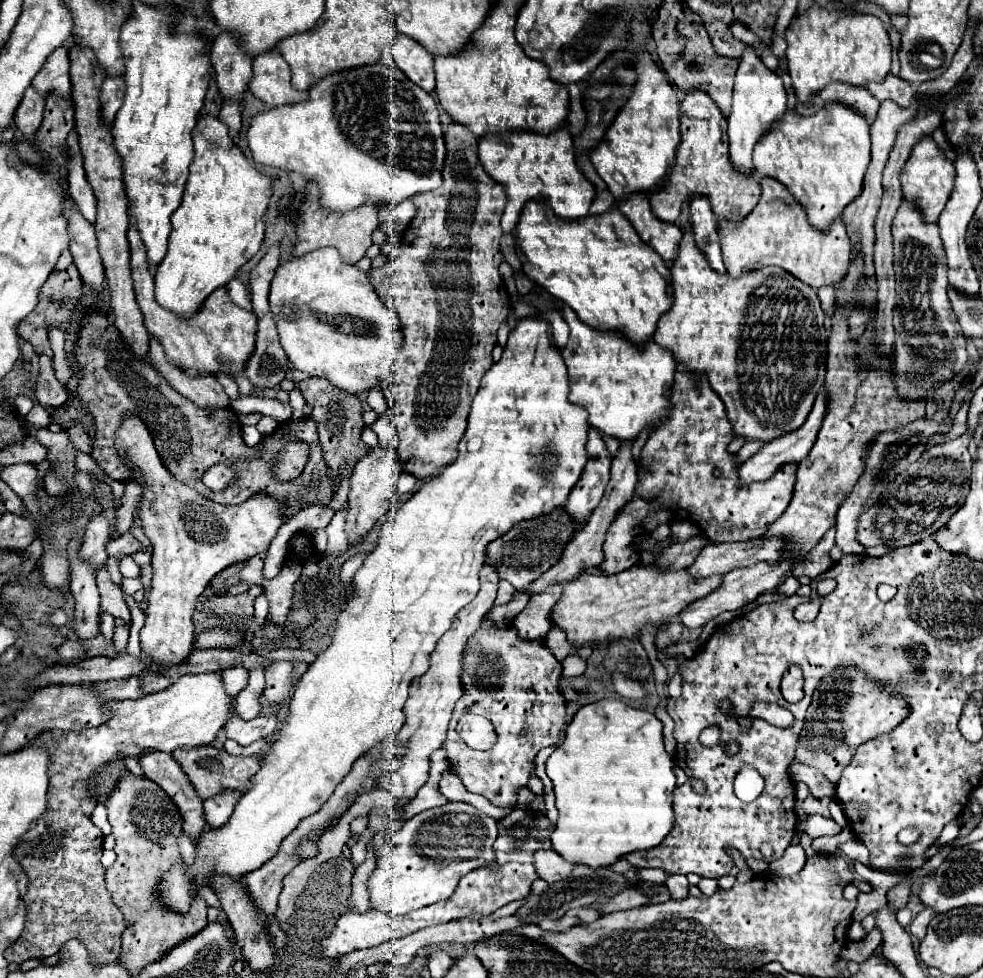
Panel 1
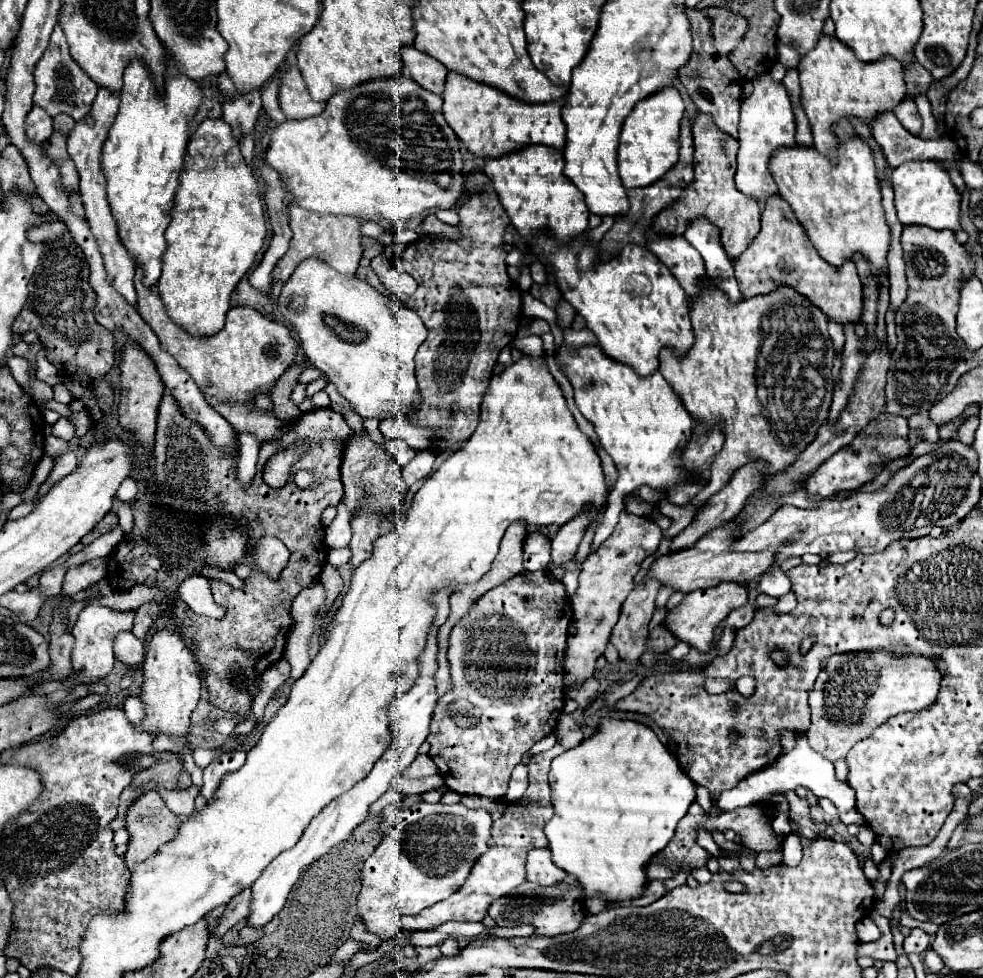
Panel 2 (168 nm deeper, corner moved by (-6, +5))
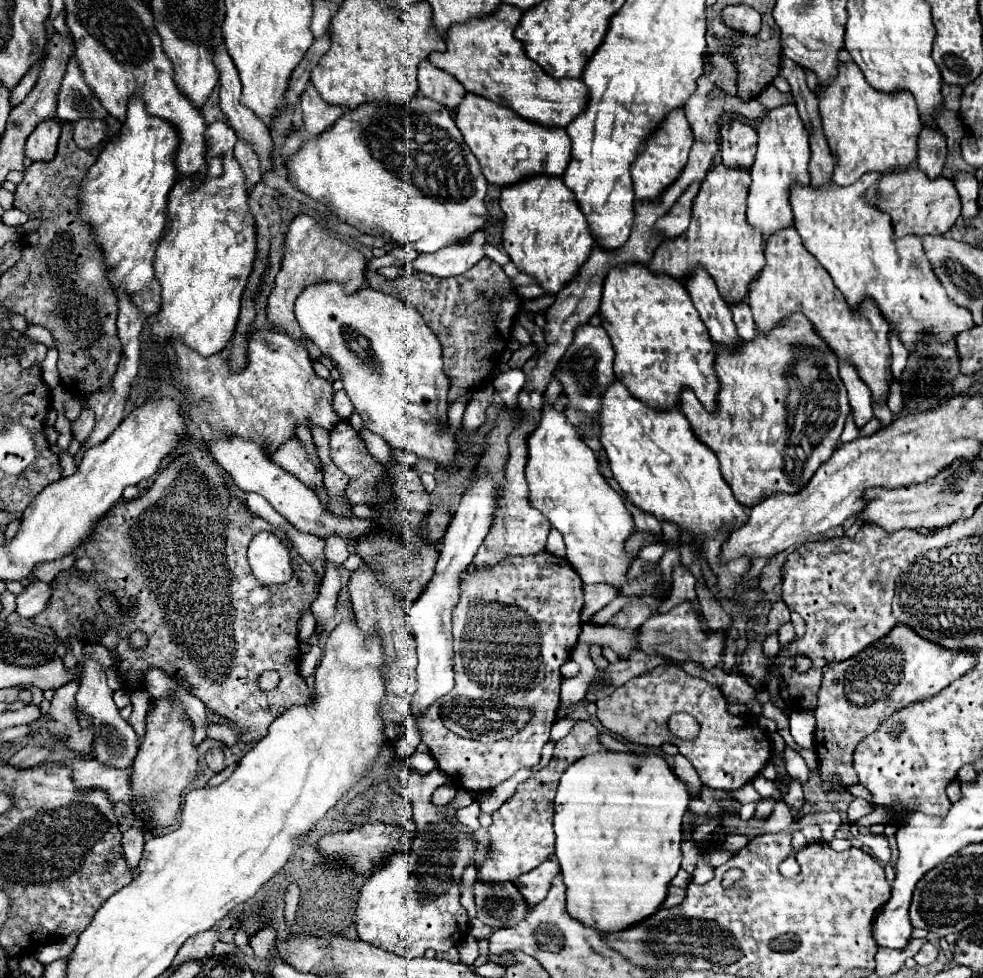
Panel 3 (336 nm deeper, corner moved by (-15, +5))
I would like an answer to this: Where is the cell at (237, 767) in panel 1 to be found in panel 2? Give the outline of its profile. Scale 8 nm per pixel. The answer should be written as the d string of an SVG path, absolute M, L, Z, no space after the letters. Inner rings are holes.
M159 753L159 761L153 767L143 769L133 777L133 785L159 781L169 789L183 791L183 785L179 781L181 771L183 771L183 759L177 753Z

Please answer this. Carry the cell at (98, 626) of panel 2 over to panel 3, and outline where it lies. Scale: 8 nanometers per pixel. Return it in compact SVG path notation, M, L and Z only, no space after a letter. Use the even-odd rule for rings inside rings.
M84 657L82 683L76 693L76 705L78 711L92 717L96 761L104 761L106 765L116 765L116 769L130 769L136 757L136 749L140 747L140 737L134 733L132 725L120 717L120 709L116 707L112 695L114 691L106 683L106 669L98 661Z

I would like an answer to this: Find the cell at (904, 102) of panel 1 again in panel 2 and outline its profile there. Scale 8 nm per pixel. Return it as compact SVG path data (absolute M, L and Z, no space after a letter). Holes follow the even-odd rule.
M907 95L907 101L903 101L903 103L899 103L895 107L895 115L897 115L897 119L903 123L903 127L907 131L911 131L913 135L919 135L919 131L921 131L921 117L917 113L915 101L909 95Z

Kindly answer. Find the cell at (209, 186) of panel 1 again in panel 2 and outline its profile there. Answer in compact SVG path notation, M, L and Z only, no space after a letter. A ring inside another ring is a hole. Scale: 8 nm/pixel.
M205 119L191 135L171 223L165 231L167 251L157 289L171 321L197 337L217 333L231 307L229 295L255 261L265 235L259 183L239 151L231 125L223 119Z

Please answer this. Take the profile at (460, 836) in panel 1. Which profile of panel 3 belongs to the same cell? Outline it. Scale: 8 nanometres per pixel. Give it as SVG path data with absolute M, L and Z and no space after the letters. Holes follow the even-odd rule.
M414 803L414 817L416 817L416 835L410 843L408 853L394 853L388 863L374 873L360 889L358 903L356 903L356 933L358 939L372 943L384 951L392 951L402 957L424 957L426 949L436 949L438 953L450 951L456 947L468 929L468 913L460 905L460 879L466 869L466 863L472 859L476 843L470 835L456 831L448 817L454 815L450 807L436 807L432 803Z

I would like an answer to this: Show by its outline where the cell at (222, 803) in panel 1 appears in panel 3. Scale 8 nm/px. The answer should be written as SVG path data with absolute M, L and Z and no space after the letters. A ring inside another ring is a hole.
M210 749L210 751L206 753L204 761L206 761L206 765L208 765L212 771L220 773L220 771L224 769L224 751L222 751L222 749Z

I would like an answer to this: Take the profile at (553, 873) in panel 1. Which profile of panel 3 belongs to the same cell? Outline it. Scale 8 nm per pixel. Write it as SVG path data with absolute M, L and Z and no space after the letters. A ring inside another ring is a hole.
M546 859L540 867L516 877L514 885L518 887L518 891L522 893L526 905L532 909L534 905L538 905L546 895L548 895L548 889L550 889L550 883L552 879L560 873L560 867L556 863L556 859Z

